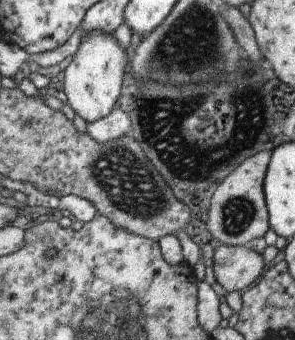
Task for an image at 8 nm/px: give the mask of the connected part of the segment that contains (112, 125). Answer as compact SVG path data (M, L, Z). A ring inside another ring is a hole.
M113 106L104 117L85 123L86 133L98 143L126 135L129 132L129 126L131 126L129 115L117 106Z

